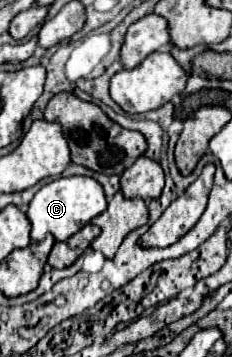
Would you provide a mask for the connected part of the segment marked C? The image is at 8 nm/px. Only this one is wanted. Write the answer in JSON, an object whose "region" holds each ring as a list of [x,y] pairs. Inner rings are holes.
{"region":[[[93,177],[55,179],[43,185],[29,203],[27,217],[31,221],[31,239],[37,243],[43,241],[47,233],[51,233],[57,241],[65,241],[105,209],[107,209],[107,201],[105,201],[103,187]]]}

